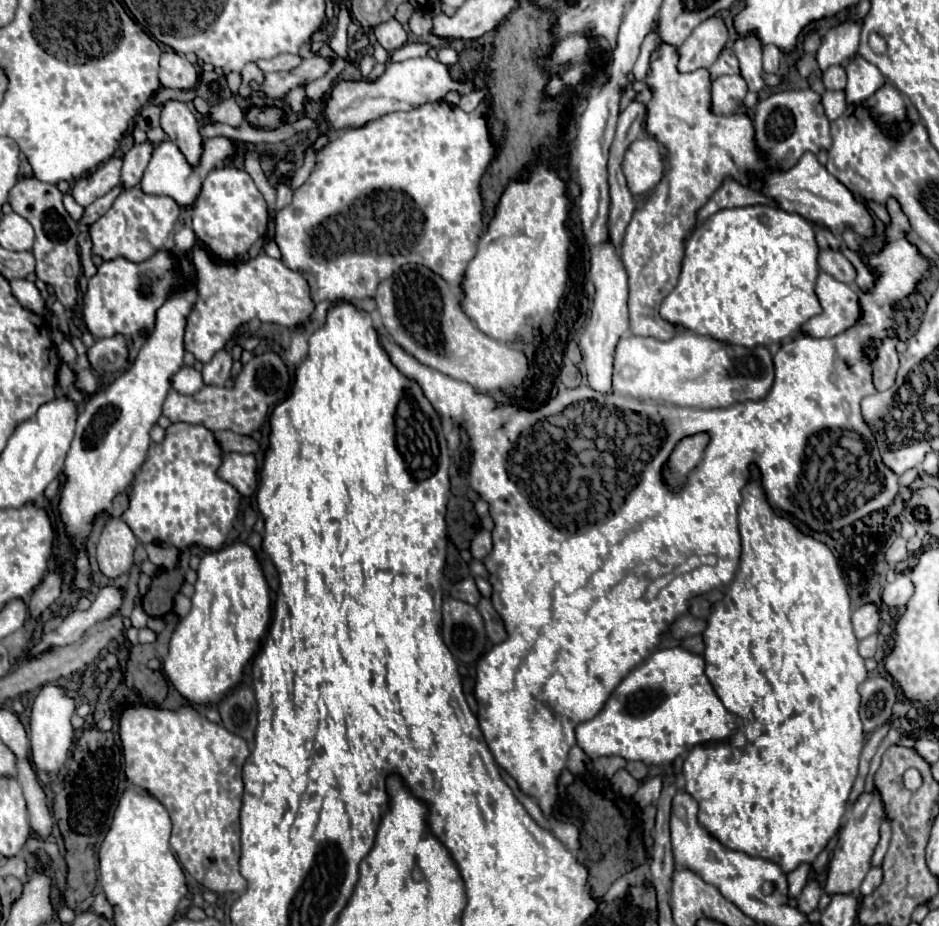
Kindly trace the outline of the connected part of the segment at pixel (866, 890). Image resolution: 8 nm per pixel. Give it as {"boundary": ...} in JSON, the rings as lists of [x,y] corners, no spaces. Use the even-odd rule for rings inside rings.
{"boundary":[[[870,867],[868,875],[866,875],[864,881],[862,881],[860,893],[862,893],[862,895],[870,895],[880,883],[882,883],[882,867]]]}

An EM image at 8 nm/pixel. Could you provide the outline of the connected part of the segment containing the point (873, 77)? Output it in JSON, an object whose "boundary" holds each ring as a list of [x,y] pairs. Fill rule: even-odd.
{"boundary":[[[854,57],[846,65],[846,73],[848,73],[848,85],[846,85],[848,103],[866,101],[886,83],[886,77],[880,73],[880,69],[868,63],[864,57]]]}

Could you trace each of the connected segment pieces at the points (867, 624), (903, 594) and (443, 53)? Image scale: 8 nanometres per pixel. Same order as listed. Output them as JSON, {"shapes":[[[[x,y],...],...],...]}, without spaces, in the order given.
{"shapes":[[[[862,605],[852,613],[852,625],[854,625],[854,635],[858,641],[874,635],[880,625],[880,615],[876,605]]],[[[900,573],[900,575],[896,575],[896,579],[892,583],[888,583],[884,587],[882,601],[886,607],[902,607],[908,603],[912,593],[914,593],[912,581],[904,573]]],[[[444,46],[439,49],[437,60],[446,65],[451,65],[458,60],[458,52],[449,46]]]]}

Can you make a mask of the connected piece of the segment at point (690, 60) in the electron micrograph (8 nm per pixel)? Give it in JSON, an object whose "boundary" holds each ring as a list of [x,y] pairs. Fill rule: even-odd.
{"boundary":[[[712,15],[700,23],[692,35],[680,45],[678,69],[688,73],[700,67],[710,67],[728,41],[728,27],[724,19]]]}

